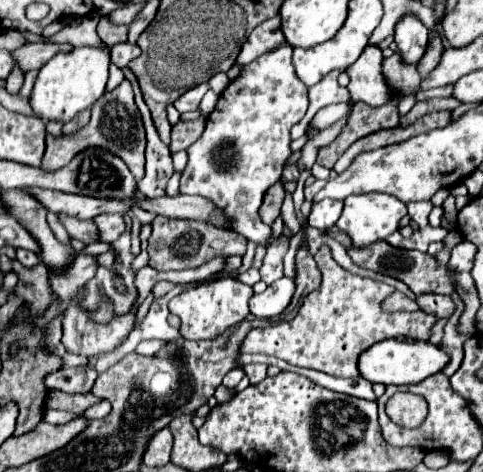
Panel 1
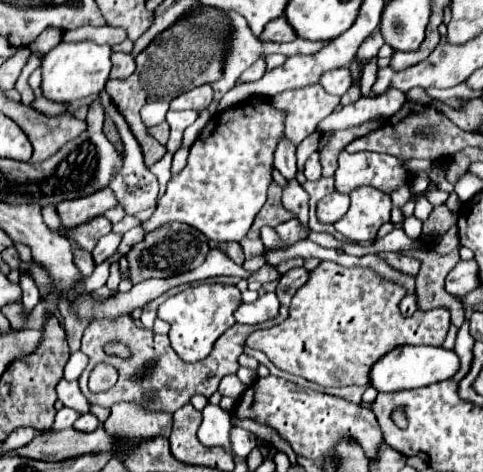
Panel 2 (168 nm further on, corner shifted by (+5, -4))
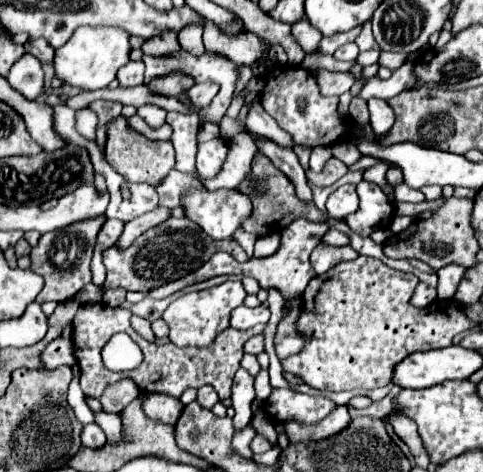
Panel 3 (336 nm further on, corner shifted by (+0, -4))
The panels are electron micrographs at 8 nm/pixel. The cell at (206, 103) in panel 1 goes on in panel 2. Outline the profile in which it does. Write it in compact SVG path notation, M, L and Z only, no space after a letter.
M183 110L183 112L171 112L167 114L167 122L171 126L171 136L169 136L169 142L167 142L167 150L171 154L175 154L181 146L181 138L183 138L183 130L187 126L191 126L195 120L199 118L199 112L197 110Z

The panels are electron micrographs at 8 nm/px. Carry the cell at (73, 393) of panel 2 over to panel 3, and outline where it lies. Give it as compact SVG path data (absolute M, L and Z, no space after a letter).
M96 412L96 422L100 424L100 428L104 430L106 438L110 444L116 444L122 440L122 422L118 418L118 414L106 414L106 412Z

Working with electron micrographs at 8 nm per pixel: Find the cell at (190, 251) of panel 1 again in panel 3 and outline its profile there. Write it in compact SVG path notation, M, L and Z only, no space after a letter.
M170 218L164 224L146 230L128 248L110 246L108 250L104 250L104 266L108 270L104 288L124 288L128 292L146 294L148 290L154 290L154 286L164 286L166 282L178 280L182 276L194 272L204 262L208 262L210 256L216 254L218 250L232 254L238 262L248 260L246 252L240 248L240 244L234 238L214 240L188 218Z

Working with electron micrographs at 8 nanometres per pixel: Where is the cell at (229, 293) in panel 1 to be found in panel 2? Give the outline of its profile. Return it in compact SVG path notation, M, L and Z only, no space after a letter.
M201 284L167 298L159 306L159 318L171 324L169 340L173 350L185 362L197 362L207 358L215 340L235 324L235 310L241 306L241 292L231 284Z

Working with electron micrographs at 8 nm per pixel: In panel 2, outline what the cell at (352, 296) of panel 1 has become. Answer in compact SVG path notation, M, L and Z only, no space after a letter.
M319 262L307 284L303 284L293 296L289 318L269 330L257 330L247 338L247 346L261 350L277 368L301 376L321 386L351 386L369 384L369 370L375 360L385 352L403 344L429 344L441 346L449 330L449 310L435 308L429 312L415 312L411 318L403 318L397 304L405 296L405 290L393 282L387 282L365 268L343 268L335 262Z

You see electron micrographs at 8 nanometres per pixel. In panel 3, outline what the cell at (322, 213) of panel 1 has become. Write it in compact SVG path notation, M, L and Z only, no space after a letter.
M344 184L340 188L336 188L328 202L326 202L326 210L330 218L346 218L352 212L358 210L358 194L356 194L356 184Z

